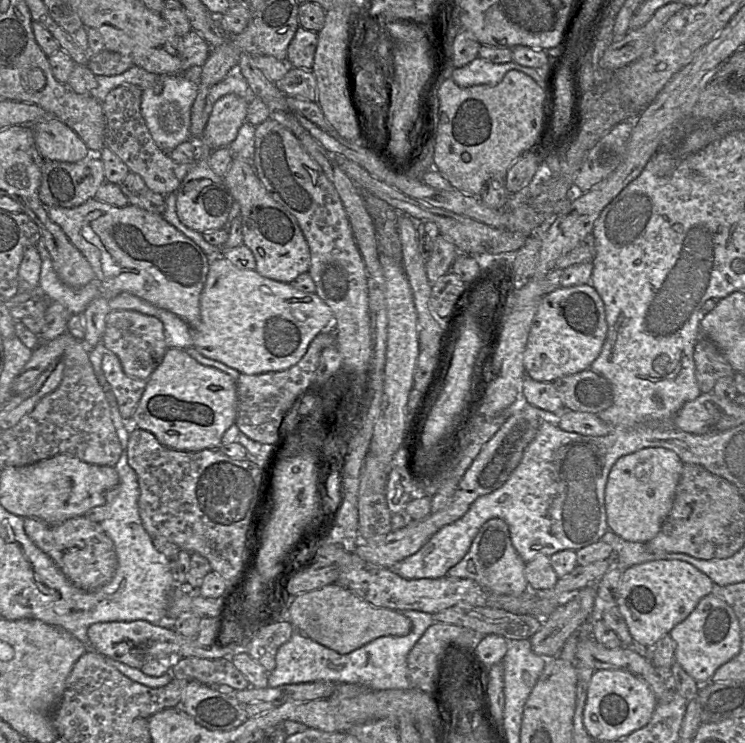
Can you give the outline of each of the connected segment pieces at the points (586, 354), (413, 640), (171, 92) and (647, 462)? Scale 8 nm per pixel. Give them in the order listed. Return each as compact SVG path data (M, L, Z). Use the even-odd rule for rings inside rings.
M590 283L558 287L538 304L524 351L526 376L539 382L554 382L589 369L602 350L607 331L604 303Z
M417 610L400 612L412 621L412 629L409 634L378 637L348 654L340 654L327 648L295 629L291 638L281 645L276 653L276 667L269 673L268 687L327 681L336 684L359 684L369 690L413 688L409 677L407 657L425 631L435 623L435 620L434 615L426 612Z
M133 66L114 76L97 76L98 86L90 95L103 103L106 96L115 88L124 85L137 85L142 90L141 114L155 143L165 153L170 153L182 142L191 139L190 123L192 105L196 99L199 83L187 79L184 75L161 75ZM162 83L162 92L156 94L154 86Z
M660 447L644 448L620 457L609 473L605 488L609 530L627 541L652 540L672 509L683 465L676 453Z

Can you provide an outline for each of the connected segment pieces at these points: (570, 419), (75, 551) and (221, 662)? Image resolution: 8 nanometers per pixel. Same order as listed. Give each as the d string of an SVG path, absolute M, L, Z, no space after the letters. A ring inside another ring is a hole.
M564 410L555 417L557 425L566 432L574 432L586 436L606 436L611 427L597 414Z
M85 516L74 517L56 525L32 517L23 519L24 531L29 539L55 562L76 587L94 591L112 579L117 568L116 550L100 523Z
M175 658L170 670L174 678L197 681L206 685L228 685L235 690L250 686L231 659Z

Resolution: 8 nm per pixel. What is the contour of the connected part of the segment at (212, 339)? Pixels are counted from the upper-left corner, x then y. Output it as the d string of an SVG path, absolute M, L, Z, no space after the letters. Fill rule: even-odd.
M224 257L210 259L200 295L199 326L190 329L192 347L203 356L224 363L239 373L252 375L282 371L295 365L312 340L334 320L331 309L315 293L305 293L289 283L271 280L256 270L241 270Z

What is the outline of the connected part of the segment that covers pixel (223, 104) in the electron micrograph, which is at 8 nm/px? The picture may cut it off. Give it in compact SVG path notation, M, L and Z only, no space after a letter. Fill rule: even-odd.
M227 94L214 103L202 134L202 141L209 149L229 147L239 129L246 122L248 100L236 94Z

